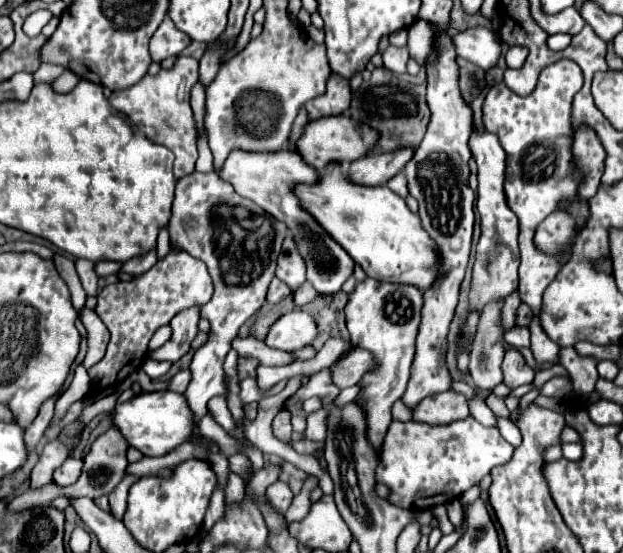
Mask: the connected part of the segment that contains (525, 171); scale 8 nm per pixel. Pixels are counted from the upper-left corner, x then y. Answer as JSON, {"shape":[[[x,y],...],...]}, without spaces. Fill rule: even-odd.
{"shape":[[[563,59],[555,65],[549,65],[541,71],[539,83],[535,91],[527,97],[513,93],[505,83],[493,85],[483,103],[483,125],[487,131],[499,137],[501,147],[507,153],[507,169],[505,169],[505,199],[509,209],[519,219],[519,249],[521,249],[521,265],[519,265],[519,297],[527,303],[535,313],[539,313],[543,289],[557,277],[561,271],[561,259],[555,255],[547,255],[537,249],[533,235],[537,225],[555,211],[565,209],[575,219],[575,229],[581,229],[589,217],[589,203],[577,201],[577,189],[581,171],[573,165],[573,127],[571,127],[571,103],[575,93],[583,87],[581,69]]]}

